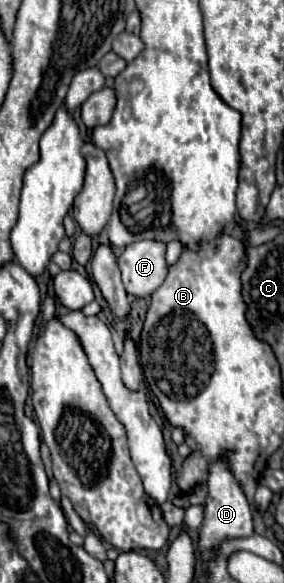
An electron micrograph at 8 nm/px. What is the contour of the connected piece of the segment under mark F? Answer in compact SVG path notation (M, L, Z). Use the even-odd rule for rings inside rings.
M139 240L121 252L119 266L127 294L151 296L161 286L169 272L165 248L167 244L159 240Z

